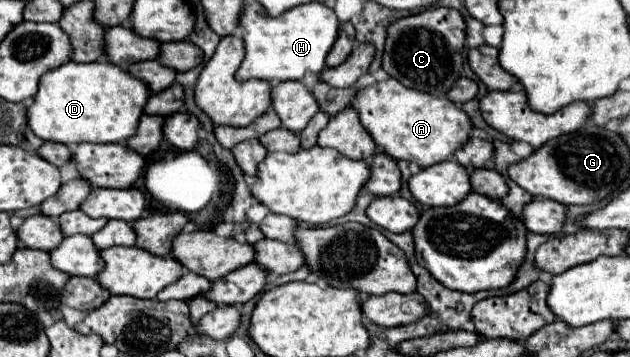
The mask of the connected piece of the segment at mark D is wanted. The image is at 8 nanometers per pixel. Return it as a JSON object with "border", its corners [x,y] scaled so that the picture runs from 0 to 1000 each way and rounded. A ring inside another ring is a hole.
{"border":[[[108,171],[63,221],[63,249],[44,300],[44,350],[63,389],[92,395],[111,415],[130,398],[197,398],[216,378],[238,266],[241,255],[229,227],[175,171]]]}

